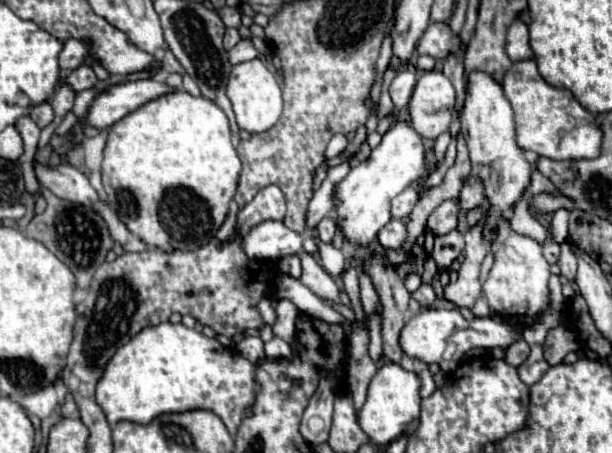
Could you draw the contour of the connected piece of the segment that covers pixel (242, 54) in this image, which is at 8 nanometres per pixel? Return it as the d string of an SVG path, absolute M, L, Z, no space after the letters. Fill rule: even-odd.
M242 39L234 49L228 51L228 57L230 57L230 63L236 65L236 63L242 63L242 61L250 61L254 57L258 57L254 45L250 39Z

